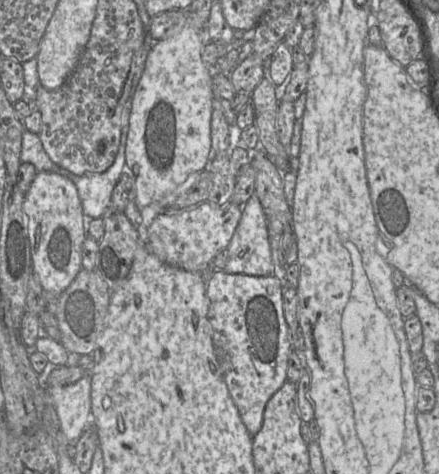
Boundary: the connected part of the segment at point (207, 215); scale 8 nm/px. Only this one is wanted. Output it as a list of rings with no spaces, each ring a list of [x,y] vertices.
[[[208,200],[180,210],[164,210],[147,227],[145,244],[163,263],[198,272],[209,281],[214,257],[227,248],[242,216],[242,207],[233,202],[215,204]]]

